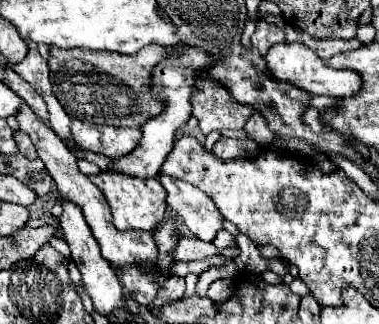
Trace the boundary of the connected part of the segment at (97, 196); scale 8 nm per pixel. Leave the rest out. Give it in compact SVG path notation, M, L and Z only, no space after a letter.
M27 102L21 104L21 108L17 110L17 122L19 122L19 130L25 132L35 148L37 148L37 154L39 158L45 162L45 168L49 170L51 178L55 180L57 188L59 188L59 194L65 198L65 200L71 200L75 204L79 204L83 208L83 216L89 224L89 228L93 230L93 236L95 240L99 242L101 246L101 254L105 260L109 260L113 266L117 268L123 268L123 266L129 266L129 264L137 264L137 262L147 262L147 268L141 268L145 274L151 274L155 280L157 280L157 286L161 288L161 284L165 284L165 274L157 272L157 266L153 264L153 260L157 260L157 244L153 240L153 234L151 232L117 232L117 228L113 228L113 222L111 222L111 212L109 212L109 206L105 202L105 198L101 196L101 190L77 168L77 156L69 152L69 148L65 146L65 142L53 132L51 126L47 126L29 106Z

